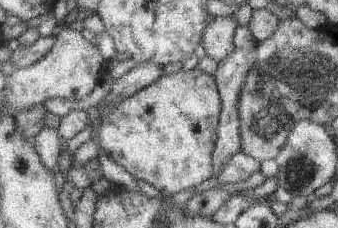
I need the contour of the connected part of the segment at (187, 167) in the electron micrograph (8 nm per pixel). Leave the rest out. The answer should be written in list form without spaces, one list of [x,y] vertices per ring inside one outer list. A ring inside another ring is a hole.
[[[195,68],[193,71],[185,71],[181,69],[176,74],[164,75],[160,77],[155,83],[148,85],[145,89],[138,91],[130,98],[124,99],[116,108],[107,115],[101,118],[100,127],[97,130],[99,143],[101,149],[106,152],[113,161],[119,165],[122,165],[126,171],[128,171],[137,180],[143,181],[144,186],[152,186],[156,188],[165,196],[171,196],[175,192],[182,189],[189,189],[189,187],[197,187],[201,183],[205,183],[207,179],[214,177],[213,156],[216,149],[216,141],[218,138],[218,127],[220,126],[220,115],[222,112],[222,97],[218,90],[218,85],[215,76],[209,75],[201,71],[201,69]]]

